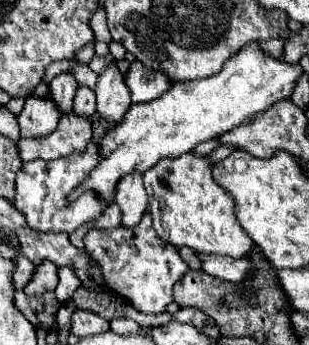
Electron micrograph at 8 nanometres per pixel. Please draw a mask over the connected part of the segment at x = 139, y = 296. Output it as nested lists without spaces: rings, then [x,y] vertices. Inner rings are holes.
[[[144,212],[142,220],[134,228],[92,228],[84,236],[84,246],[88,256],[98,266],[102,266],[100,270],[106,286],[116,286],[116,294],[126,298],[142,314],[162,314],[174,300],[174,284],[178,282],[178,278],[182,278],[182,274],[186,274],[186,270],[190,270],[188,264],[180,258],[178,250],[168,242],[162,242],[162,238],[154,234],[150,212]]]

